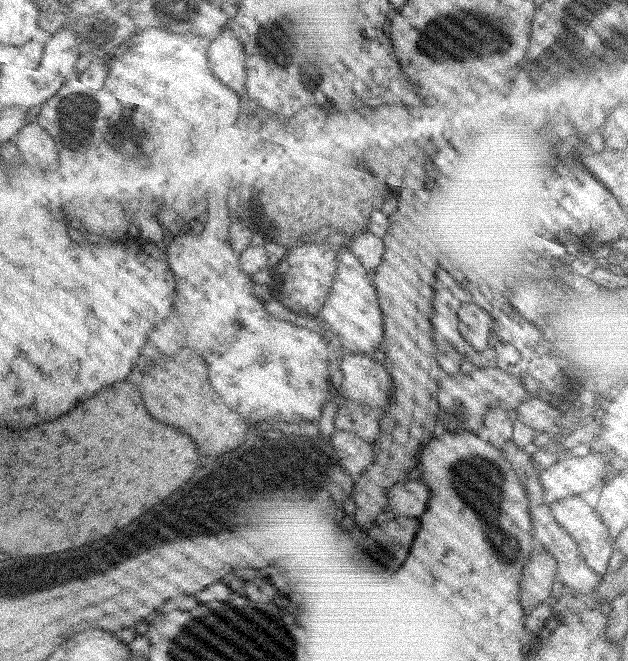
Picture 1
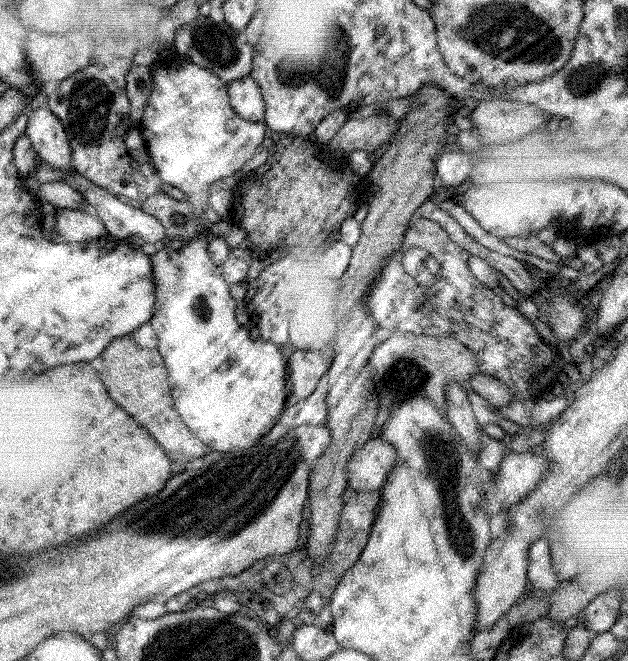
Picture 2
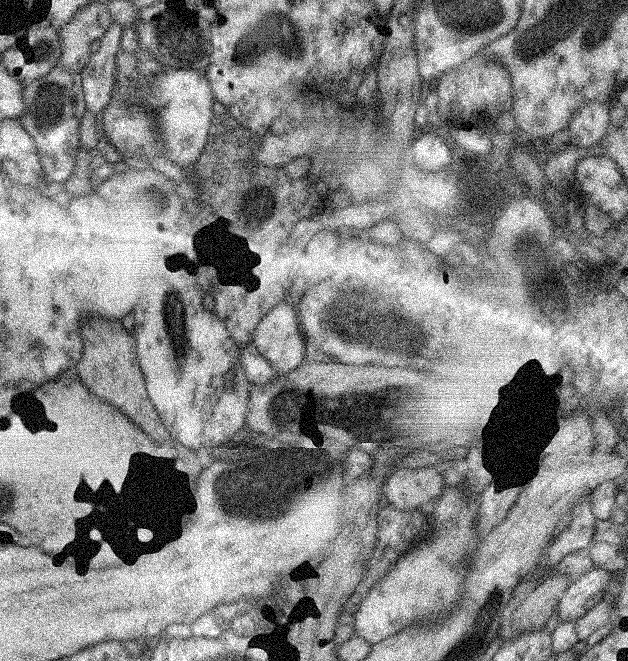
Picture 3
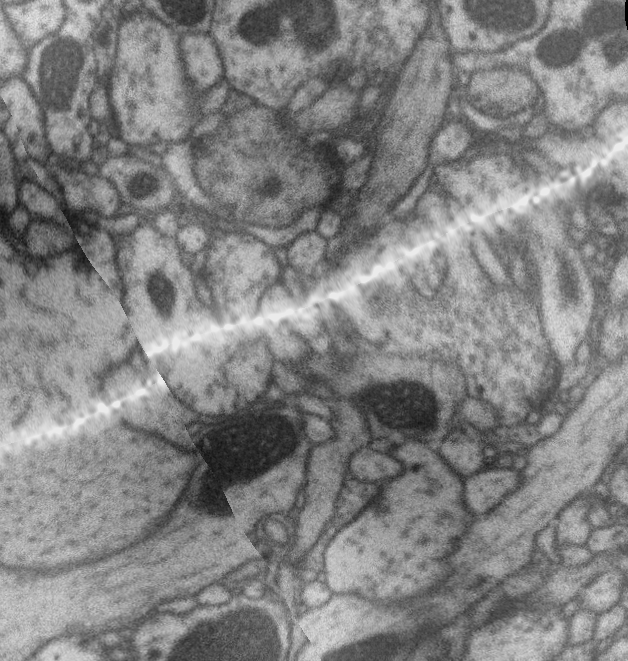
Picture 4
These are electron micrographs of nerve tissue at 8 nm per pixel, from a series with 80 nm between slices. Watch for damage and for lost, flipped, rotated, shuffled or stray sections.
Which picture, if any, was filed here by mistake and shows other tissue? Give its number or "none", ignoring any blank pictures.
none

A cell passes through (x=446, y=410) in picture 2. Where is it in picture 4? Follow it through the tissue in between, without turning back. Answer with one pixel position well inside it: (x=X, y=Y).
(x=462, y=453)

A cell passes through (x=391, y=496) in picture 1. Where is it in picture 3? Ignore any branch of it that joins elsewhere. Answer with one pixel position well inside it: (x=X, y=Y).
(x=409, y=490)

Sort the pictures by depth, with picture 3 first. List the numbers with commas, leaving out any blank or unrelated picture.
3, 4, 2, 1

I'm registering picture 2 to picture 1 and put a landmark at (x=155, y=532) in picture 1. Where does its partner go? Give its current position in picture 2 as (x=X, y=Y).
(x=126, y=533)

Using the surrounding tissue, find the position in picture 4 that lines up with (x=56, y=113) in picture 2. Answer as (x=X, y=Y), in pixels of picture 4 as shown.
(x=27, y=77)

